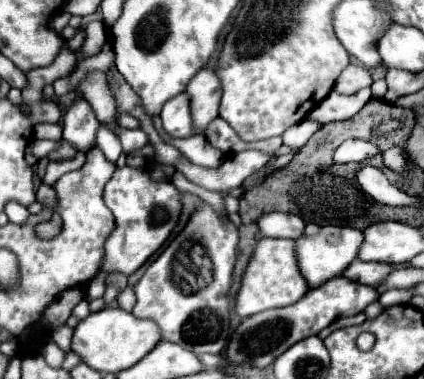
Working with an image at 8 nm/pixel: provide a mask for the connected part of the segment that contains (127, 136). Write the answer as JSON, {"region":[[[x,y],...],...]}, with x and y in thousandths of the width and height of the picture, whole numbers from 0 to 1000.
{"region":[[[248,327],[271,356],[281,354],[290,401],[307,406],[321,393],[328,393],[349,377],[349,359],[333,340],[292,340],[281,335],[267,338],[259,327]]]}

